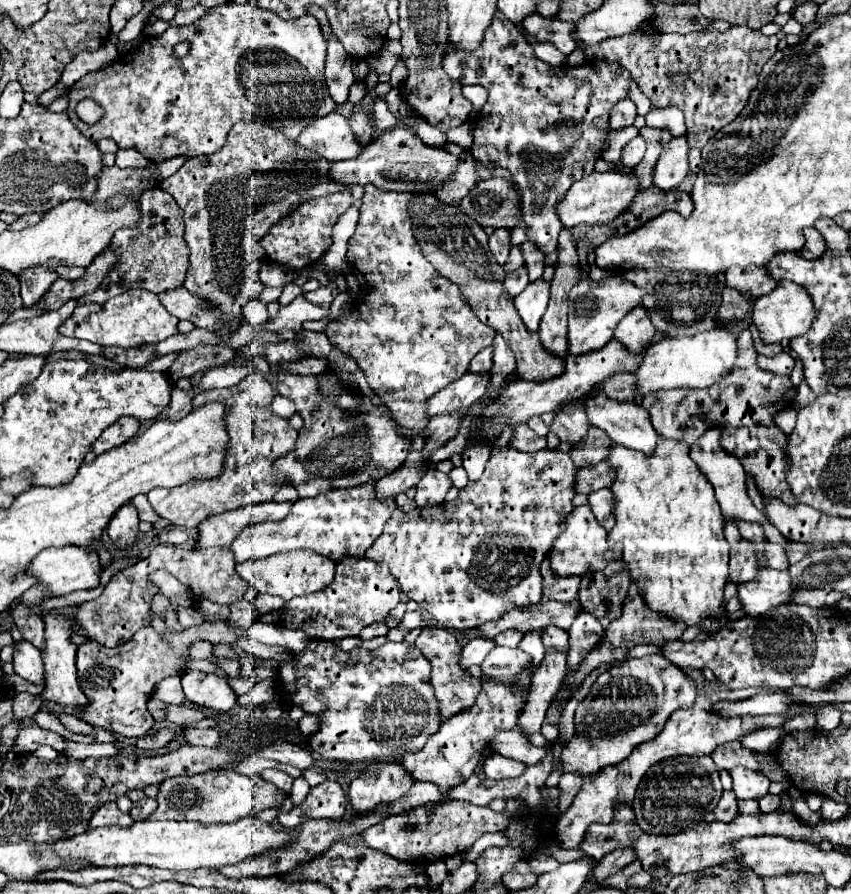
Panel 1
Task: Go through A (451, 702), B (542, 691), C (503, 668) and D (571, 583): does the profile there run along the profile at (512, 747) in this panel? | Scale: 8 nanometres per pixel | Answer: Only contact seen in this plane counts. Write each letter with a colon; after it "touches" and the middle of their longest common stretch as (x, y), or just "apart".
A: apart
B: touches (520, 734)
C: apart
D: apart

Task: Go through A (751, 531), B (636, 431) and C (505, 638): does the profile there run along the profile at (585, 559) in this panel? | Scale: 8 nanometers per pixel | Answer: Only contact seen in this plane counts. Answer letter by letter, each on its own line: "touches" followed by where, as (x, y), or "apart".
A: apart
B: apart
C: apart

